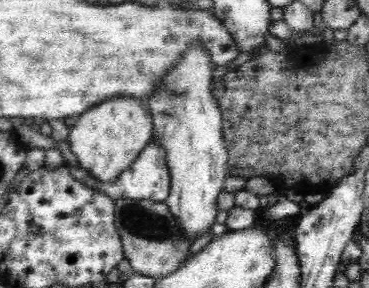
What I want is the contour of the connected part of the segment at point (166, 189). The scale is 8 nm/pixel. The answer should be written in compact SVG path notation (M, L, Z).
M151 142L119 176L108 182L92 182L92 185L114 200L130 198L164 202L170 193L170 174L163 152Z

